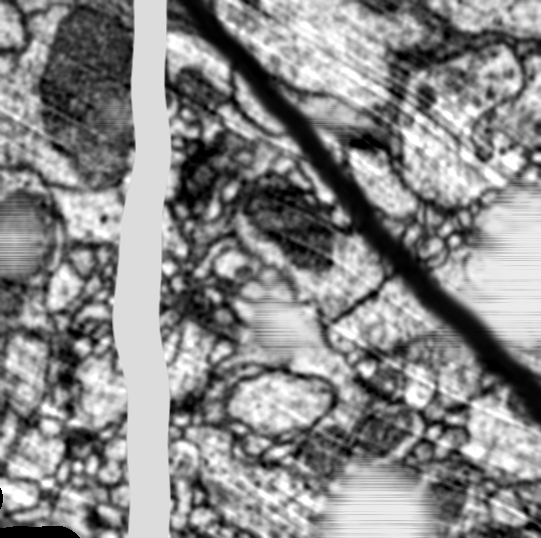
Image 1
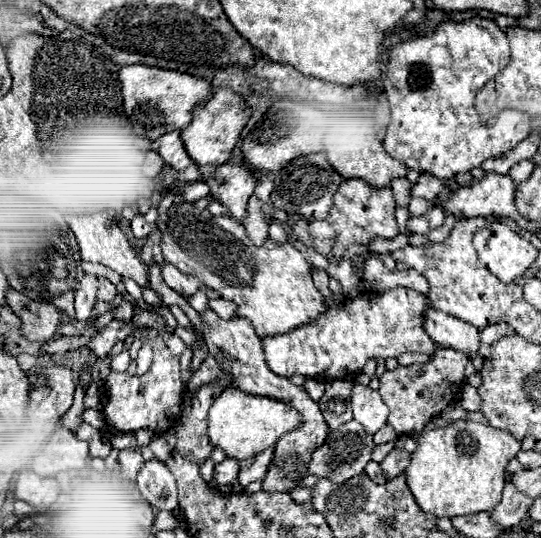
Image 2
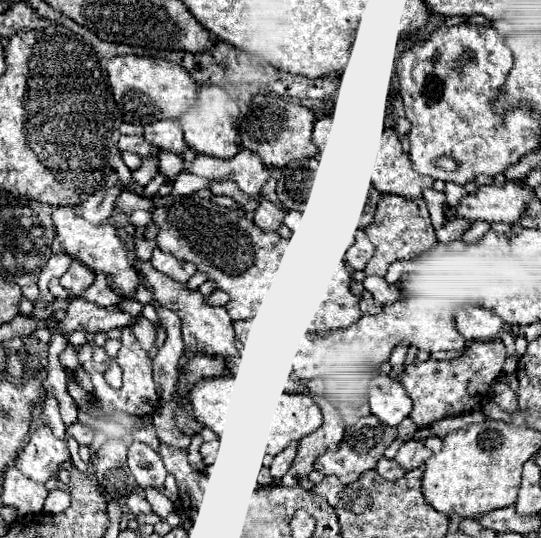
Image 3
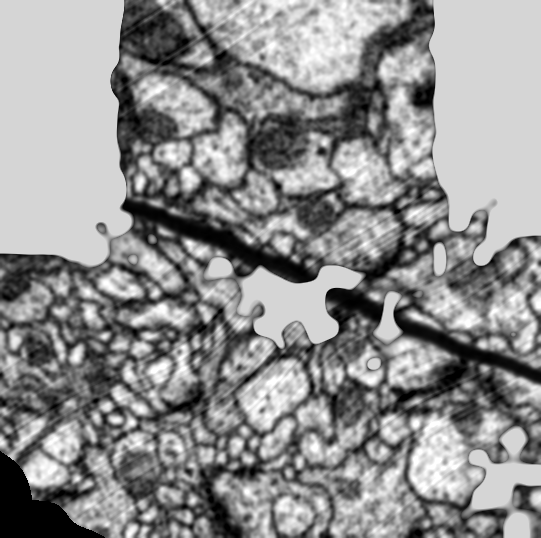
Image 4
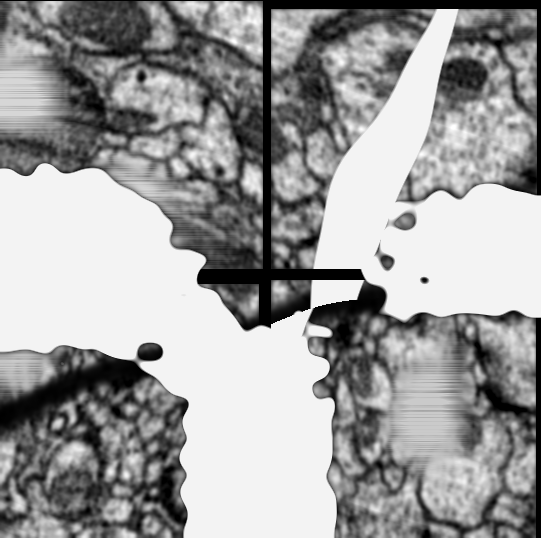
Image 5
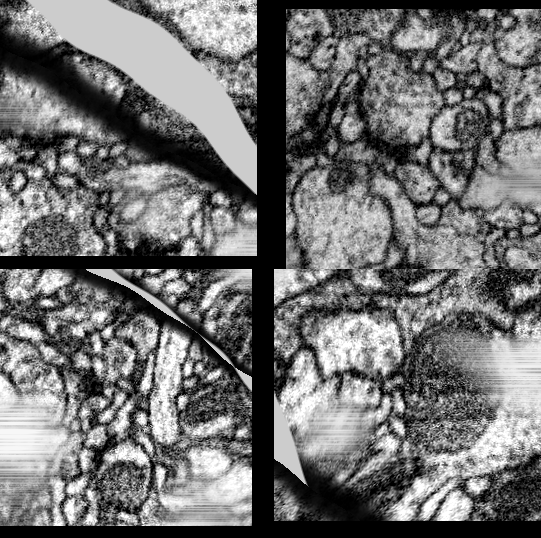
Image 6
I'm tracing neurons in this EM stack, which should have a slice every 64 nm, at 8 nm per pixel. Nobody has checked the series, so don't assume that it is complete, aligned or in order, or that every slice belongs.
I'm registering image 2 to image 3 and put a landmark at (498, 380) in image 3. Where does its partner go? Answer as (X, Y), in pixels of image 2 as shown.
(464, 384)

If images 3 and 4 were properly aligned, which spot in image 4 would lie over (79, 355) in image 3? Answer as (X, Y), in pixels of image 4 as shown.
(122, 349)

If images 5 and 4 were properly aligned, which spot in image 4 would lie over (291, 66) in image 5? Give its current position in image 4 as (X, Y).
(333, 76)

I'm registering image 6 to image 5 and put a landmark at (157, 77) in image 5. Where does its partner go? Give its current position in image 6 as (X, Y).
(363, 323)

